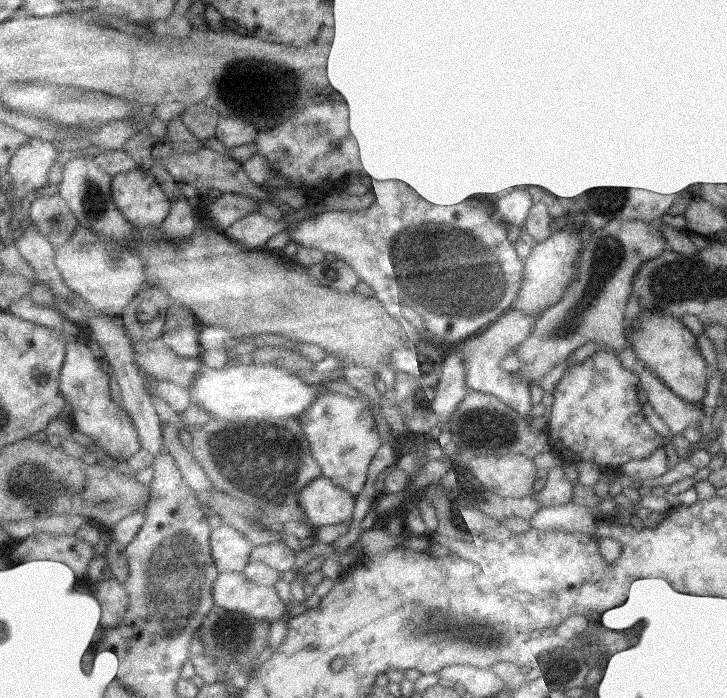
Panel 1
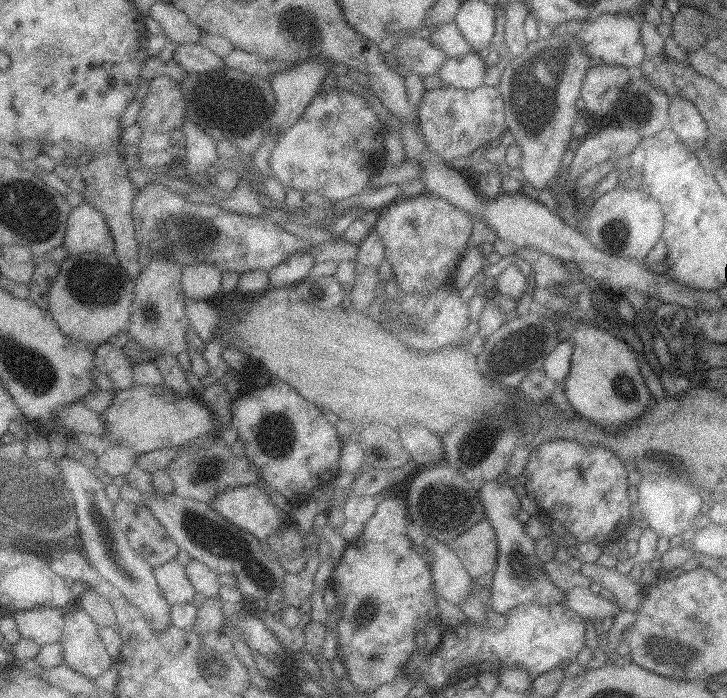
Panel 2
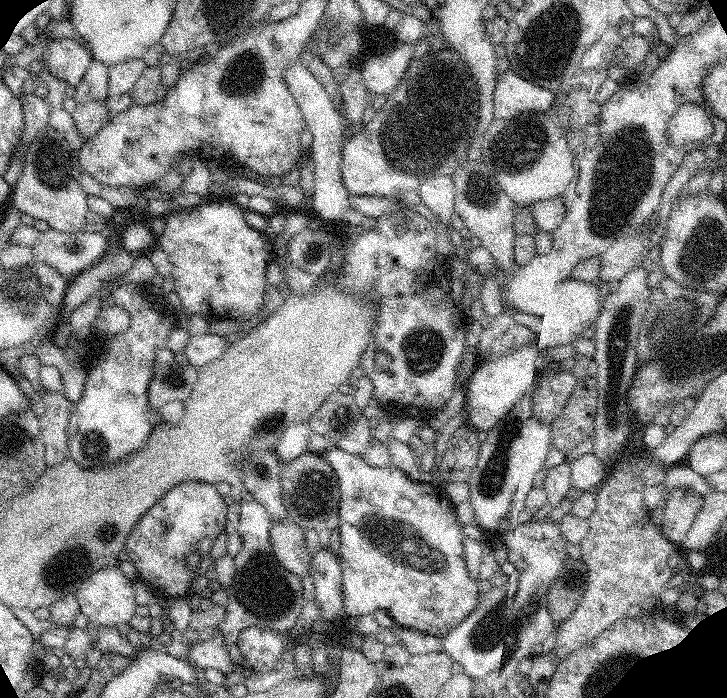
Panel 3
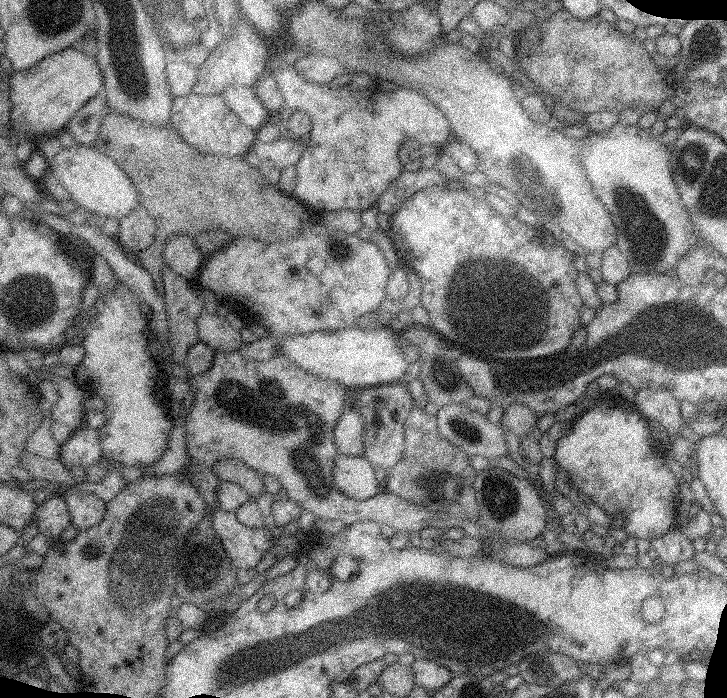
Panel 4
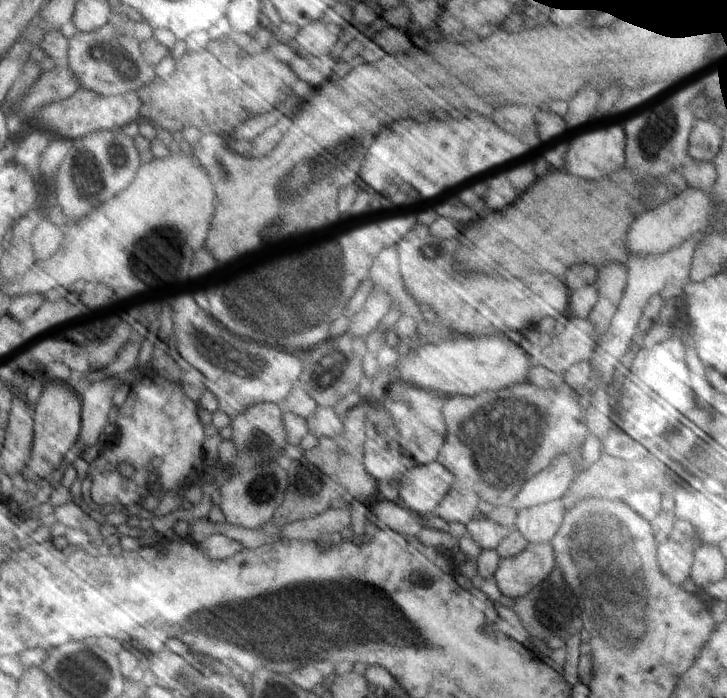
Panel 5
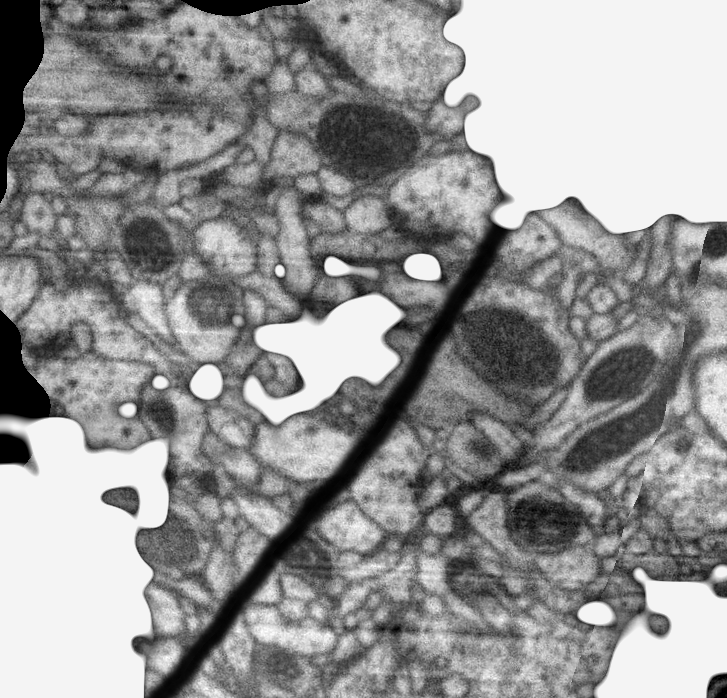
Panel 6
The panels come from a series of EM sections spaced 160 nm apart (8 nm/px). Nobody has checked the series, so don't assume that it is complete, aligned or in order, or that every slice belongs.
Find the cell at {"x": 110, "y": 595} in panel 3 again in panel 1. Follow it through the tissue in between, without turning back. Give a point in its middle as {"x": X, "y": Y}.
{"x": 678, "y": 415}

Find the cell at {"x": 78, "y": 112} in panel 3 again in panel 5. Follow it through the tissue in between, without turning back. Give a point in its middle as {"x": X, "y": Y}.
{"x": 317, "y": 38}

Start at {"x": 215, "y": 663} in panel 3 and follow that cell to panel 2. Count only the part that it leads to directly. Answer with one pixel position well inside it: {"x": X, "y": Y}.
{"x": 589, "y": 606}

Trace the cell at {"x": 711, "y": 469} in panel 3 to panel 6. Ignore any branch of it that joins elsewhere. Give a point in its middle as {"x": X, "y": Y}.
{"x": 166, "y": 656}

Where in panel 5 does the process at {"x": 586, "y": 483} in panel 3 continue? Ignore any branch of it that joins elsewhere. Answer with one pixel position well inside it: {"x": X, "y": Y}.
{"x": 534, "y": 524}

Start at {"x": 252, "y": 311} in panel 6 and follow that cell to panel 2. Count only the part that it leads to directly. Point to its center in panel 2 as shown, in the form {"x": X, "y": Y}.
{"x": 77, "y": 46}

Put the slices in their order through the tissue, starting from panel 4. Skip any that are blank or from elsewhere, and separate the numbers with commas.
4, 5, 1, 6, 2, 3

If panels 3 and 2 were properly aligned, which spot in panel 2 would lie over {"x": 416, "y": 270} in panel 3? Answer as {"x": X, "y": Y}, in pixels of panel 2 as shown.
{"x": 252, "y": 357}

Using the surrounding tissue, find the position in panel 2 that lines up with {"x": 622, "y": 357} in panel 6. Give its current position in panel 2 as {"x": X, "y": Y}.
{"x": 520, "y": 334}

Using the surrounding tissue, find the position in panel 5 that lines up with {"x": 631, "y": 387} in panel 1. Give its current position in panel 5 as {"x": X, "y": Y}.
{"x": 114, "y": 420}

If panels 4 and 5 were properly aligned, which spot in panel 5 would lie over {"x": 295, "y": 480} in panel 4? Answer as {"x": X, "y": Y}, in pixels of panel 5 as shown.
{"x": 474, "y": 497}

